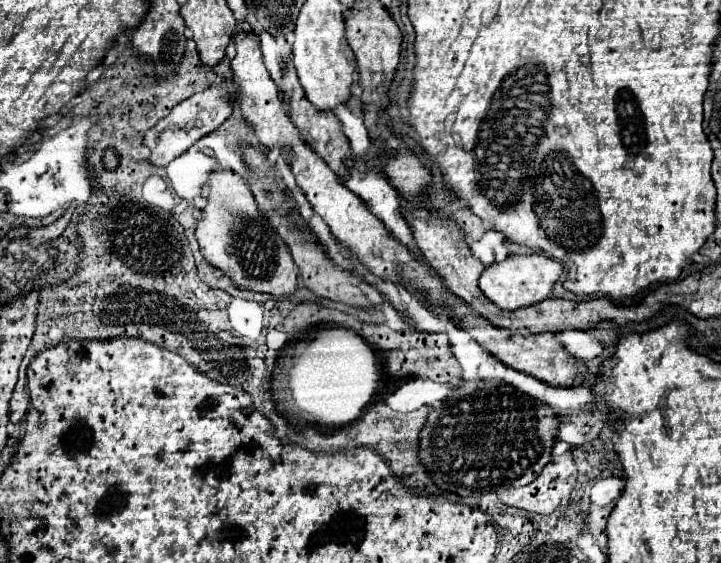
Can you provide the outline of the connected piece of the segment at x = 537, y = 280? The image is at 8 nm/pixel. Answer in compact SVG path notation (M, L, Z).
M541 254L507 256L507 260L491 264L489 268L485 268L485 272L481 274L479 286L481 286L483 294L495 306L499 306L503 310L519 310L519 308L533 306L537 302L547 300L551 296L555 282L559 280L561 272L563 272L563 266L549 256L541 256Z

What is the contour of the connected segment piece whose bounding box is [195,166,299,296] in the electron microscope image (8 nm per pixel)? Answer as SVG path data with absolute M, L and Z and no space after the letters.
M217 166L205 182L203 196L207 198L207 206L195 226L195 238L203 260L211 268L223 272L239 290L265 292L271 296L293 294L299 286L297 266L283 238L279 238L277 230L257 208L245 180L237 172Z

